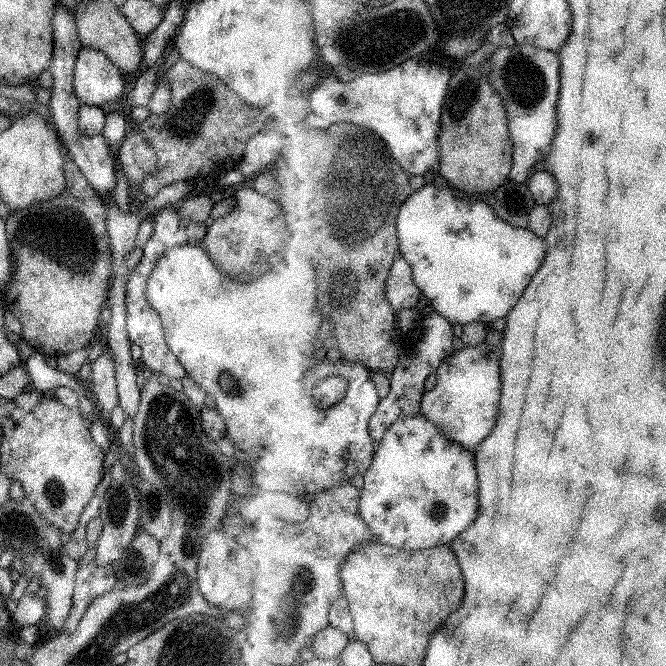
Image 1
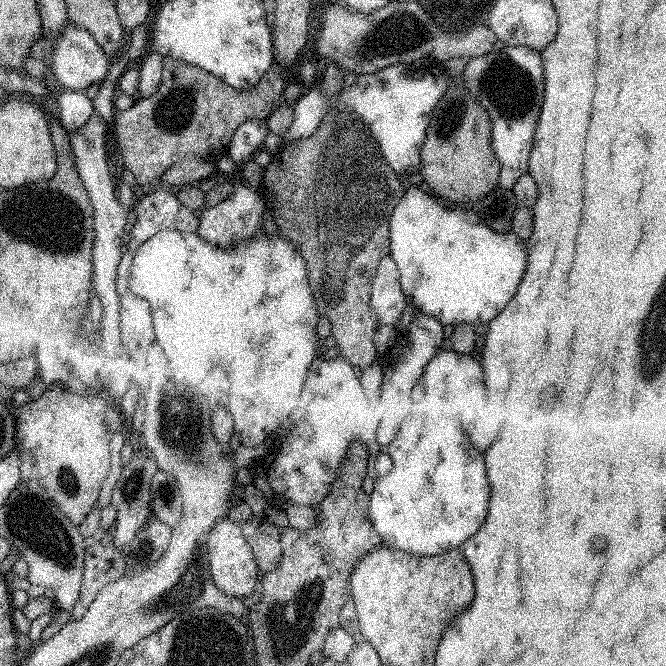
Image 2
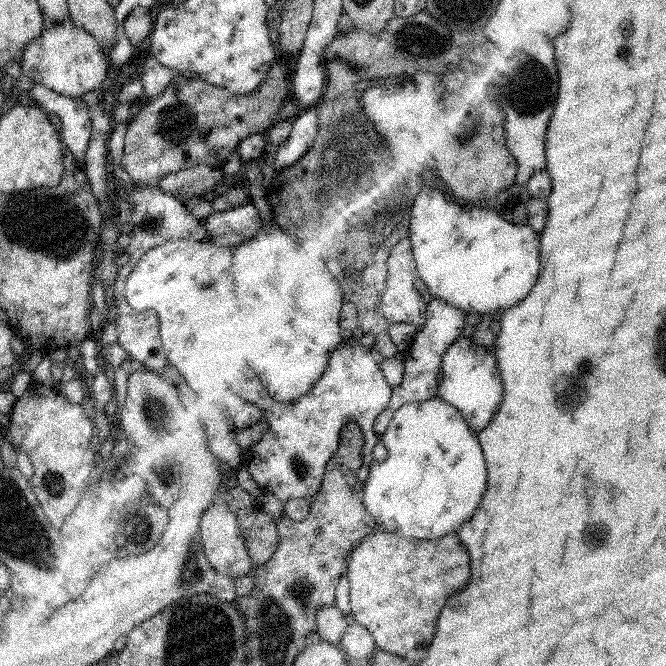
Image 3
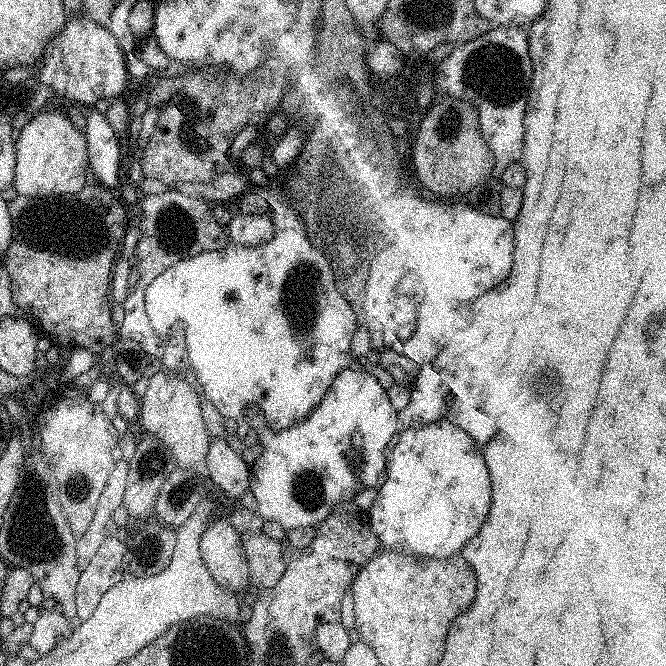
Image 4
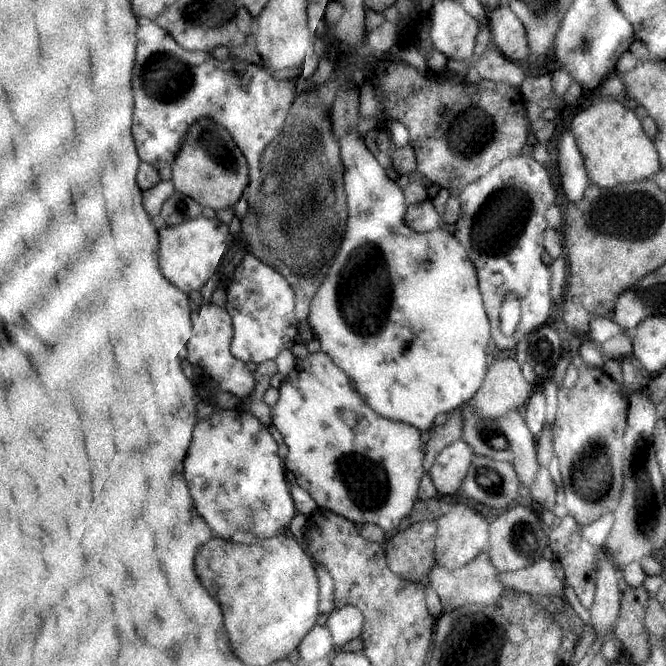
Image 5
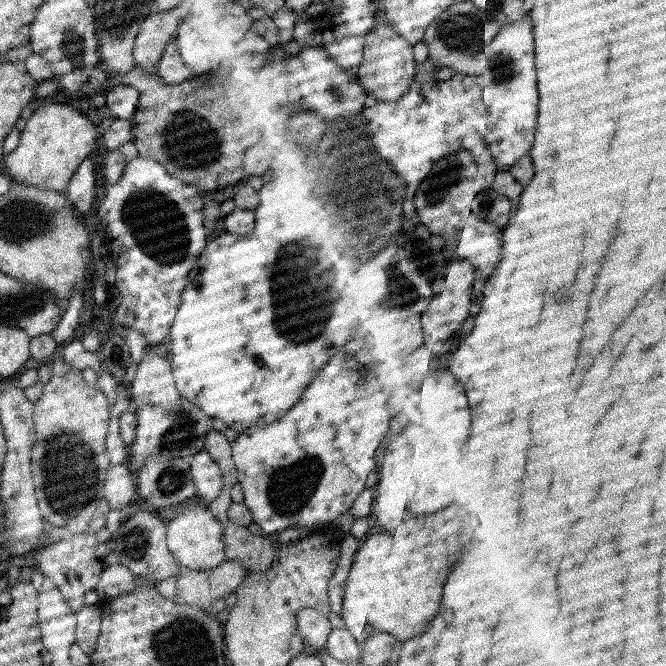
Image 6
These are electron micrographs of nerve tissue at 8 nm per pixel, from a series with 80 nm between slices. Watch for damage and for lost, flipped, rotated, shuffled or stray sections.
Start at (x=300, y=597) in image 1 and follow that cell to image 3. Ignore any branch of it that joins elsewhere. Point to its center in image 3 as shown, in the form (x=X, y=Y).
(x=302, y=578)

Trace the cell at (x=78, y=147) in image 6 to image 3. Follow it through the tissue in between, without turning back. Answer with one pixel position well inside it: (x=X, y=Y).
(x=27, y=154)

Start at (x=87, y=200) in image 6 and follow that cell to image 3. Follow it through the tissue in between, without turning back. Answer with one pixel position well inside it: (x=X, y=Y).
(x=74, y=114)

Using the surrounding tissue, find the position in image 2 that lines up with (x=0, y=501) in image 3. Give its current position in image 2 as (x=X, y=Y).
(x=18, y=495)

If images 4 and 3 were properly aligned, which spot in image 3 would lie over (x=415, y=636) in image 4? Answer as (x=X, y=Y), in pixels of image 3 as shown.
(x=409, y=610)

